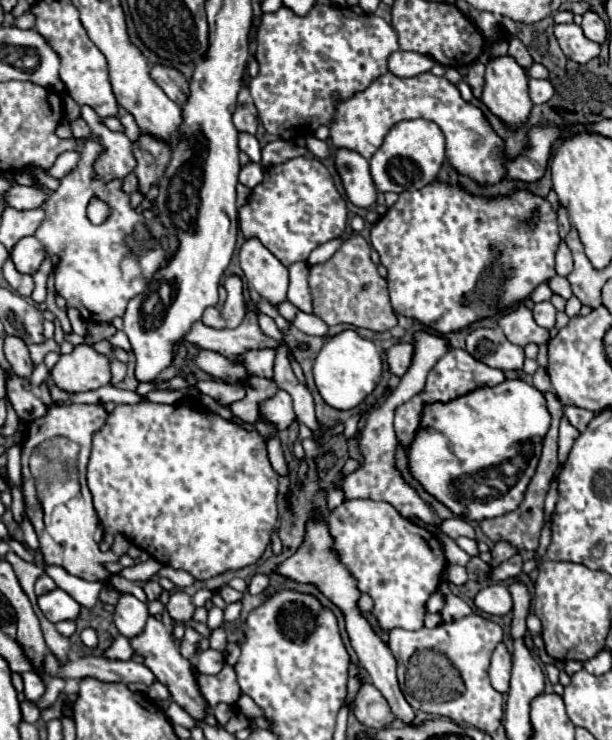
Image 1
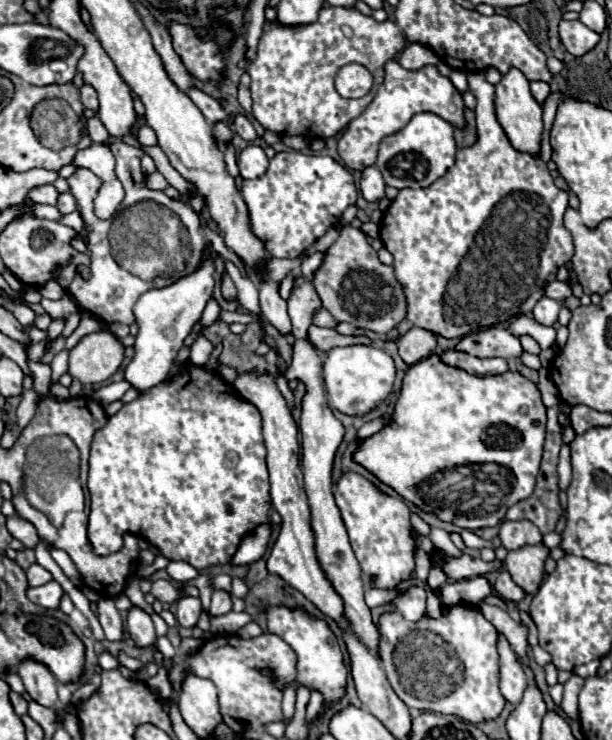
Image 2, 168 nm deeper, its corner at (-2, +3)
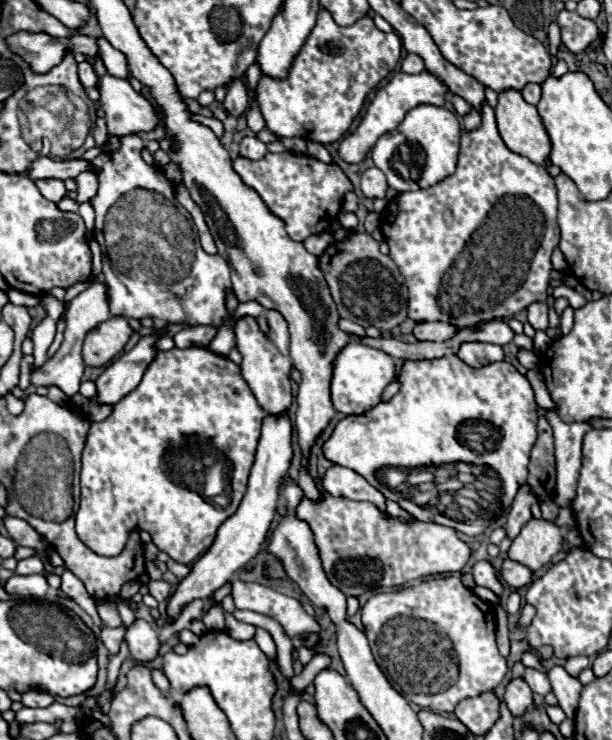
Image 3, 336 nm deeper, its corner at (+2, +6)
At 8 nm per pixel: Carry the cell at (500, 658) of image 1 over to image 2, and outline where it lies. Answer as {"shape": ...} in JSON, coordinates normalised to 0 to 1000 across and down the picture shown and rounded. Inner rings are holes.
{"shape":[[[814,859],[814,884],[817,884],[817,935],[833,951],[846,951],[853,943],[853,935],[863,927],[863,916],[833,876],[827,859]]]}

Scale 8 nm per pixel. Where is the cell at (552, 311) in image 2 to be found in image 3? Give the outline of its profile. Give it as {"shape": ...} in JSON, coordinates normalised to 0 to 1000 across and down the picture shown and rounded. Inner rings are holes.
{"shape":[[[869,409],[863,415],[863,436],[879,447],[895,445],[895,412],[892,409]]]}

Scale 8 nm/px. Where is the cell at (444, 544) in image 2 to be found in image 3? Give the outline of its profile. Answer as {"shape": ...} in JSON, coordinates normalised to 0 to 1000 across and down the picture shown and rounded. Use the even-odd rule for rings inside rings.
{"shape":[[[637,674],[631,677],[631,693],[641,696],[641,699],[660,699],[663,704],[680,704],[680,701],[676,701],[673,696],[667,696],[650,680],[644,680],[644,677],[637,677]]]}

